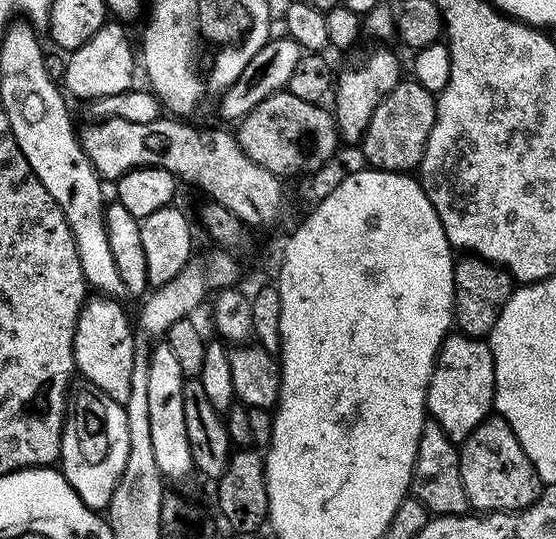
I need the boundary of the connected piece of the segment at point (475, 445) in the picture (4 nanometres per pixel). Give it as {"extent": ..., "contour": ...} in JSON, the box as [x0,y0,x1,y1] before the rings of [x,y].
{"extent":[460,415,539,513],"contour":[[[500,415],[485,418],[465,441],[460,442],[461,474],[467,499],[481,513],[511,513],[526,509],[539,496],[539,478],[523,451],[515,431]]]}

